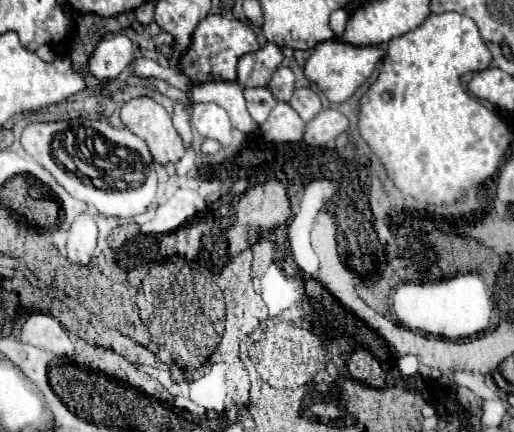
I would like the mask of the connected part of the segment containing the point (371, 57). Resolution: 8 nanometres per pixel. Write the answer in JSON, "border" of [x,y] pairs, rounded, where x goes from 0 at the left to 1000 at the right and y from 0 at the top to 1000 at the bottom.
{"border":[[[650,86],[650,90],[623,100],[607,118],[607,127],[599,132],[599,141],[591,150],[591,174],[599,178],[603,192],[619,197],[619,206],[634,220],[634,229],[642,238],[669,238],[696,211],[700,197],[708,197],[720,183],[732,150],[751,137],[747,127],[751,127],[751,113],[743,104],[693,109],[693,104],[669,100],[658,86]]]}

